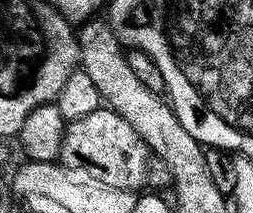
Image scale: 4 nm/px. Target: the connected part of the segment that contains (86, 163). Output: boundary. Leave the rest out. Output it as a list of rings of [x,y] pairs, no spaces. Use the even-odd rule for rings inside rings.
[[[101,107],[94,110],[87,117],[71,120],[66,126],[66,133],[62,139],[59,160],[61,164],[73,171],[80,171],[89,177],[92,183],[103,187],[110,187],[114,191],[137,192],[145,179],[148,171],[147,163],[150,150],[146,142],[135,131],[135,127],[117,111],[110,107]]]

